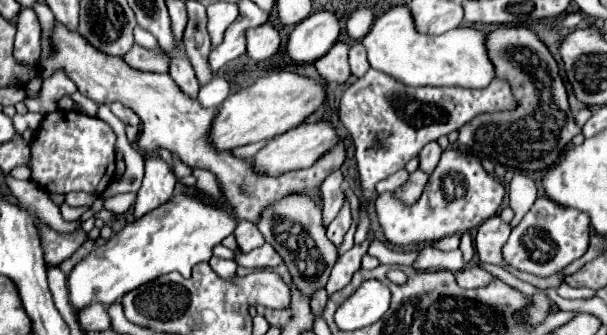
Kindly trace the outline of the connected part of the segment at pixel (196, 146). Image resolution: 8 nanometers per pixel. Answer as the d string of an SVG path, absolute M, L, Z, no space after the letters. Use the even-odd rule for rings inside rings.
M58 22L52 34L52 42L54 42L54 56L40 62L40 78L48 78L56 68L64 68L68 76L72 76L72 82L78 86L78 92L82 96L98 104L120 102L132 108L142 120L142 134L138 138L140 150L152 154L156 152L156 148L164 146L170 152L178 154L186 166L206 168L214 172L222 196L232 208L236 208L238 218L258 224L264 208L276 204L278 200L290 194L308 194L316 202L316 206L322 208L320 184L328 174L332 174L336 168L342 166L344 162L342 144L336 146L334 152L328 152L328 156L322 156L316 162L316 166L306 170L286 172L280 176L268 176L256 172L256 168L246 158L236 158L232 150L216 150L216 146L210 142L210 130L218 114L218 108L204 108L198 100L180 92L180 88L176 88L176 82L168 74L142 72L130 68L120 56L108 56L106 52L96 50L78 32L68 32L68 28L64 28Z

